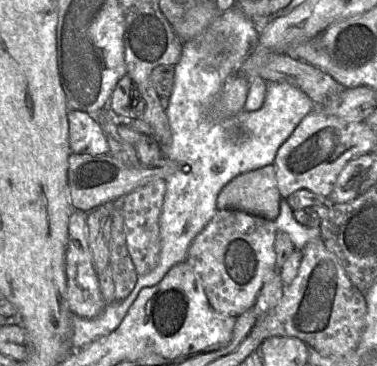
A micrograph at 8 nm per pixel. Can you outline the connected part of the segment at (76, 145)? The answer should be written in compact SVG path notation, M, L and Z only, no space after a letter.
M80 110L68 112L71 151L76 154L100 155L110 152L107 136L99 122Z

